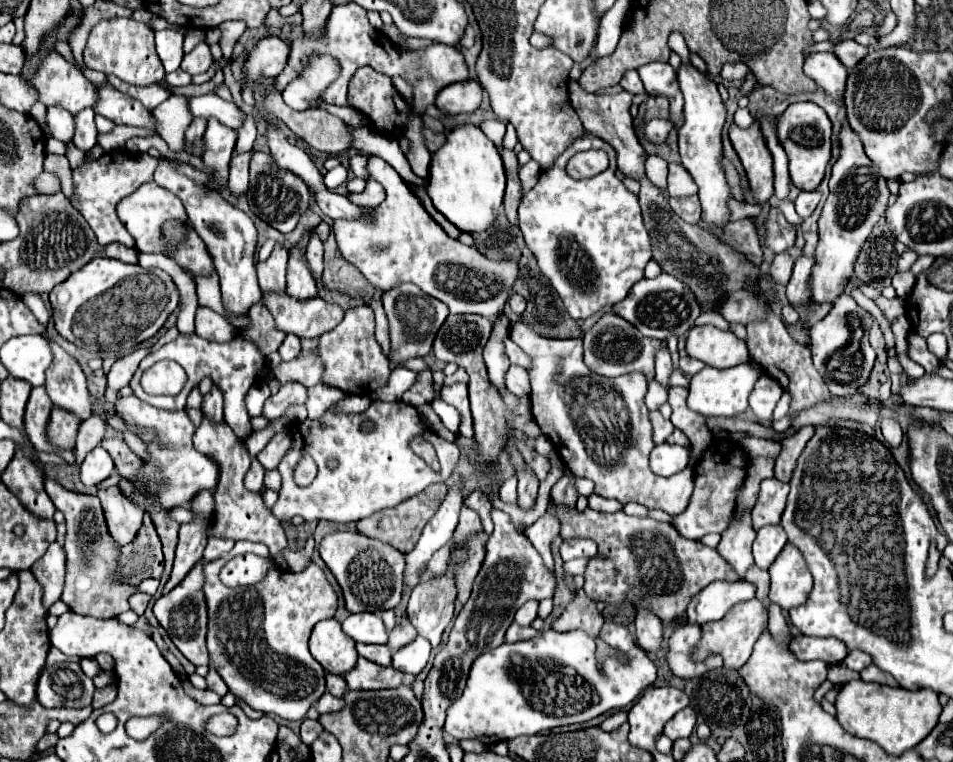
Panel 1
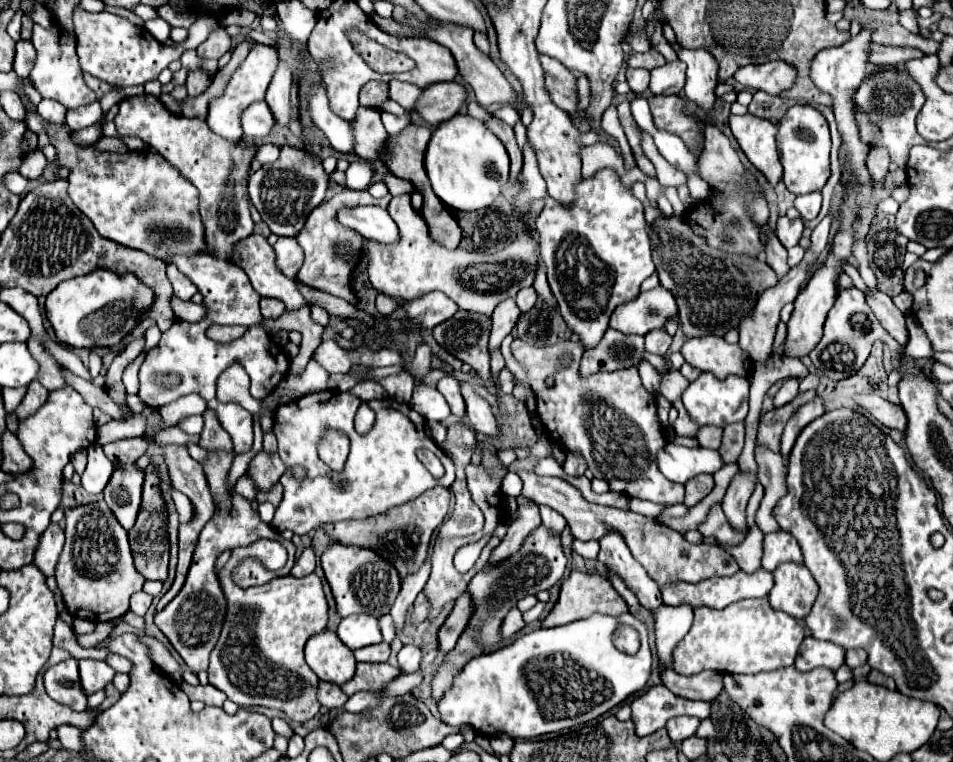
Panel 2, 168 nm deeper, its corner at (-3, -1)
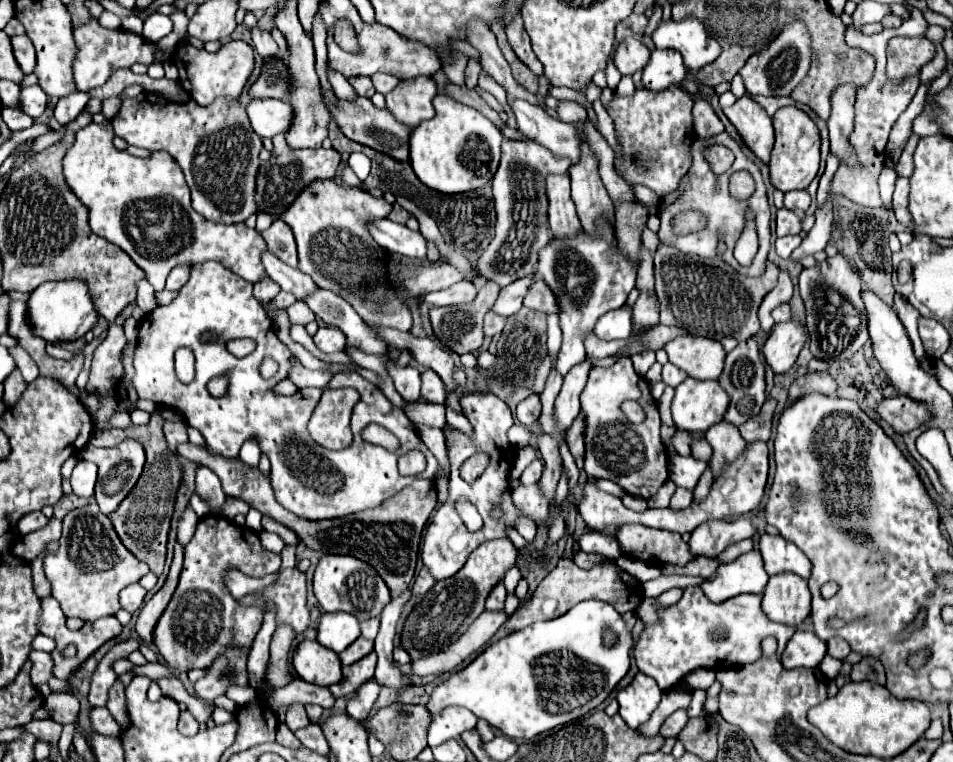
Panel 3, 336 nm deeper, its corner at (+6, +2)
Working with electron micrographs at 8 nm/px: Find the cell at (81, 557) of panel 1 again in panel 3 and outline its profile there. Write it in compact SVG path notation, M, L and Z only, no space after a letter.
M92 503L74 509L64 517L60 549L44 559L44 571L52 585L52 597L60 601L64 615L92 623L116 615L120 611L118 593L124 587L138 583L150 569L124 549L108 517Z

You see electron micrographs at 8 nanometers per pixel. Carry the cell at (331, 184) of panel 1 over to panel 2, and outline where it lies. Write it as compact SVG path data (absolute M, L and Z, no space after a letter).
M351 162L345 170L345 188L351 190L363 190L369 186L371 178L375 176L375 168L369 162Z

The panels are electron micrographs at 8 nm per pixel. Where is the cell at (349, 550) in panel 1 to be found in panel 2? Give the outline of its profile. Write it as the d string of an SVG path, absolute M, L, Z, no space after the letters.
M331 542L321 556L321 566L325 570L327 582L331 584L337 602L337 612L343 618L365 610L371 612L371 616L379 618L391 610L393 600L397 598L399 592L399 574L393 568L393 564L389 564L389 560L383 560L371 548Z

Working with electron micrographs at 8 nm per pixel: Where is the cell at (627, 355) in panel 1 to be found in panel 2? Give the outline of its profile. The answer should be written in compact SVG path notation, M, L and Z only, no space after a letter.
M609 328L595 348L589 348L581 360L581 376L601 370L623 370L639 366L645 354L645 338L637 334L623 334Z

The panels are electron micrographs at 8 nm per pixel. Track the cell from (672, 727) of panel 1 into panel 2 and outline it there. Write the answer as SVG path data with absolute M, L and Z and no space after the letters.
M677 716L673 720L669 720L667 724L667 730L669 730L669 736L673 740L673 744L677 746L681 740L693 736L699 728L699 720L695 716Z

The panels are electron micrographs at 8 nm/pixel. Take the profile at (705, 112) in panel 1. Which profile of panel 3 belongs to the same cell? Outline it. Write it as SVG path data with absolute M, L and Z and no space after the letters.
M692 15L682 21L660 21L652 33L652 41L658 49L680 51L688 71L698 71L722 53L720 43L712 39L706 33L706 27Z

